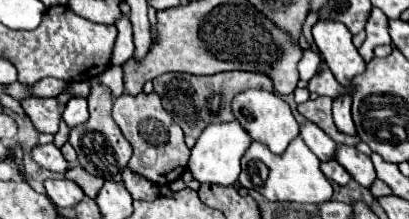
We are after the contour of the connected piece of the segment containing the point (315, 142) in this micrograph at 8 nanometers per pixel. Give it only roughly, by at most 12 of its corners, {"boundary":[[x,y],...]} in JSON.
{"boundary":[[313,122],[299,134],[321,162],[335,160],[337,144]]}

